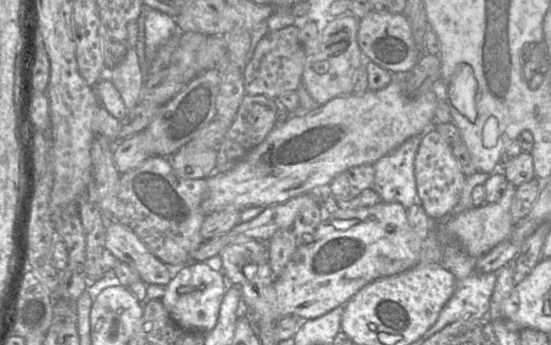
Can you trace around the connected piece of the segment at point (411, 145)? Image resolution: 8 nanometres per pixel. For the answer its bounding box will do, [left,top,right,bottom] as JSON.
[373,135,423,209]

